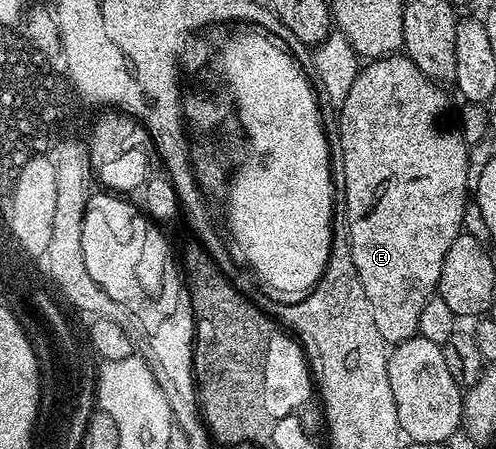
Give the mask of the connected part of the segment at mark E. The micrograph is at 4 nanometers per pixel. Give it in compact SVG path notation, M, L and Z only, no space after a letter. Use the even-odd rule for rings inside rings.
M404 54L379 56L368 61L369 64L358 71L351 90L347 90L345 99L340 101L341 117L337 120L337 140L341 143L341 176L345 179L345 220L349 230L349 253L355 262L355 270L359 274L359 282L365 291L367 302L371 306L371 314L375 318L375 330L384 338L386 345L396 346L418 335L419 314L423 314L423 306L430 296L437 292L437 283L443 279L447 261L453 251L455 238L462 235L461 223L465 220L465 199L471 196L471 172L469 176L470 149L456 127L449 125L445 111L449 108L449 100L445 97L446 89L436 84L415 62L411 62Z

